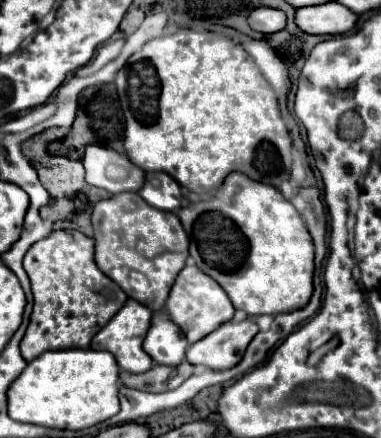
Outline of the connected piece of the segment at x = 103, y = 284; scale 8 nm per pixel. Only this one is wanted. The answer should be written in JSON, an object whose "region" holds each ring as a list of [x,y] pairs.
{"region":[[[56,230],[48,238],[32,244],[24,256],[24,270],[30,276],[34,294],[30,326],[20,344],[26,362],[46,350],[90,348],[94,334],[128,300],[124,290],[98,270],[94,262],[94,240],[80,230]]]}

